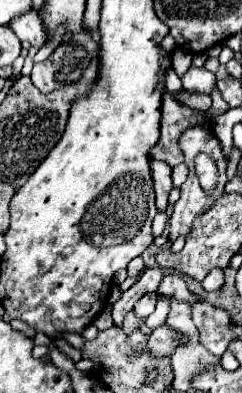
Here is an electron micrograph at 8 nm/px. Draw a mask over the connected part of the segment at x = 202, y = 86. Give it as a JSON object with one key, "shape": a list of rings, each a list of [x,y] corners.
{"shape":[[[205,67],[201,69],[189,69],[183,77],[183,89],[185,91],[191,91],[191,93],[199,93],[205,95],[211,95],[211,91],[215,89],[215,75],[211,71],[207,71]]]}

